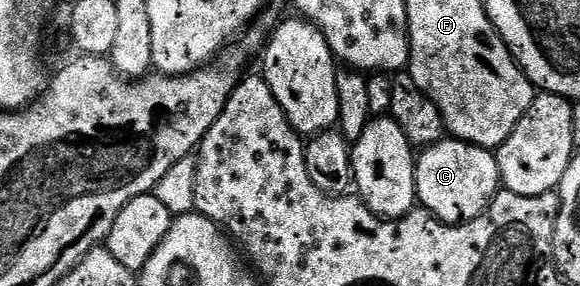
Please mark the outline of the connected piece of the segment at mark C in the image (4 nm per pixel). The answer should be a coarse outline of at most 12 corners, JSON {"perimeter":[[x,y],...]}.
{"perimeter":[[453,137],[417,156],[417,202],[441,223],[480,217],[497,154]]}

